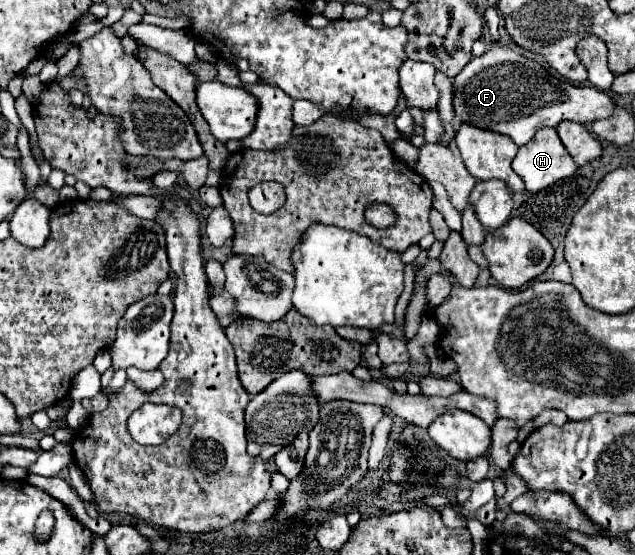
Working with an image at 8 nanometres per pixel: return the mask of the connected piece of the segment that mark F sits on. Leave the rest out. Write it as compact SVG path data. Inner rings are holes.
M497 42L497 46L489 48L483 56L473 58L459 72L459 76L455 76L453 94L455 94L453 108L455 108L455 114L461 122L511 136L511 140L517 146L527 144L539 128L557 126L561 120L573 120L573 122L581 122L581 124L603 120L603 118L611 116L617 108L617 102L611 98L611 94L595 90L593 86L577 86L577 84L569 84L565 80L559 80L559 78L551 76L539 62L523 56L511 44L503 44L503 42Z

